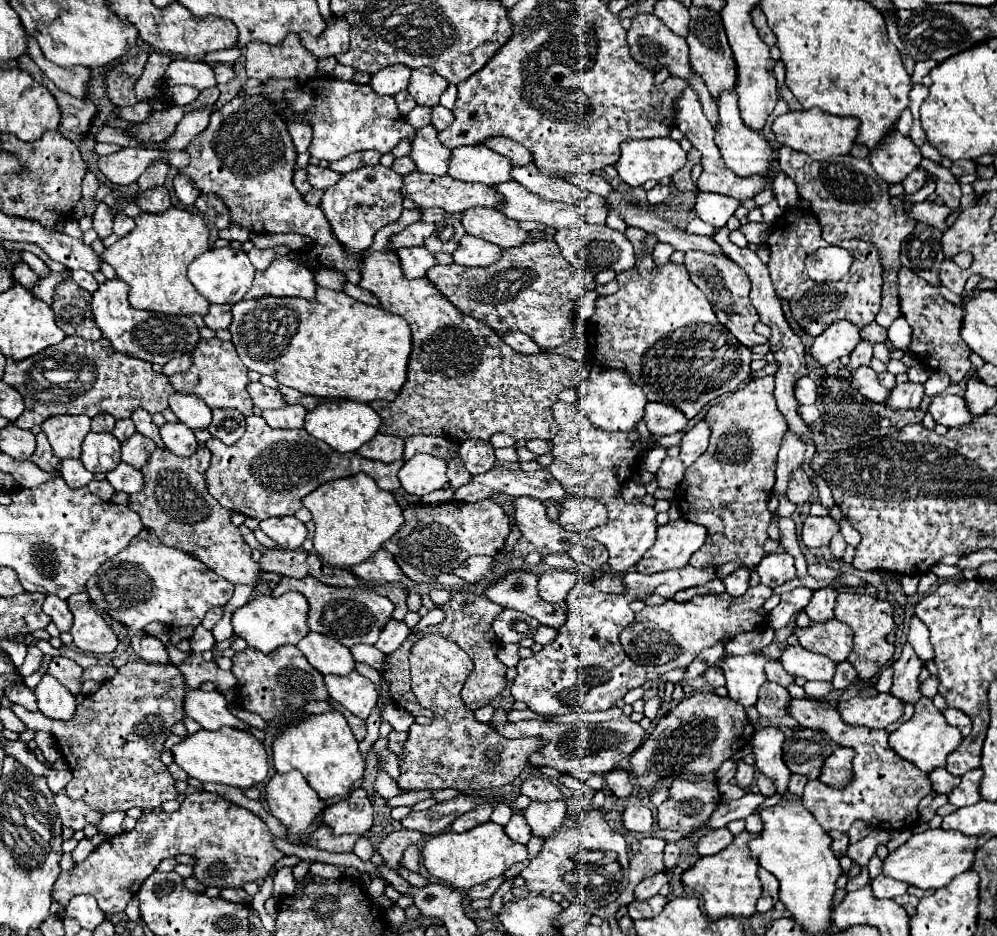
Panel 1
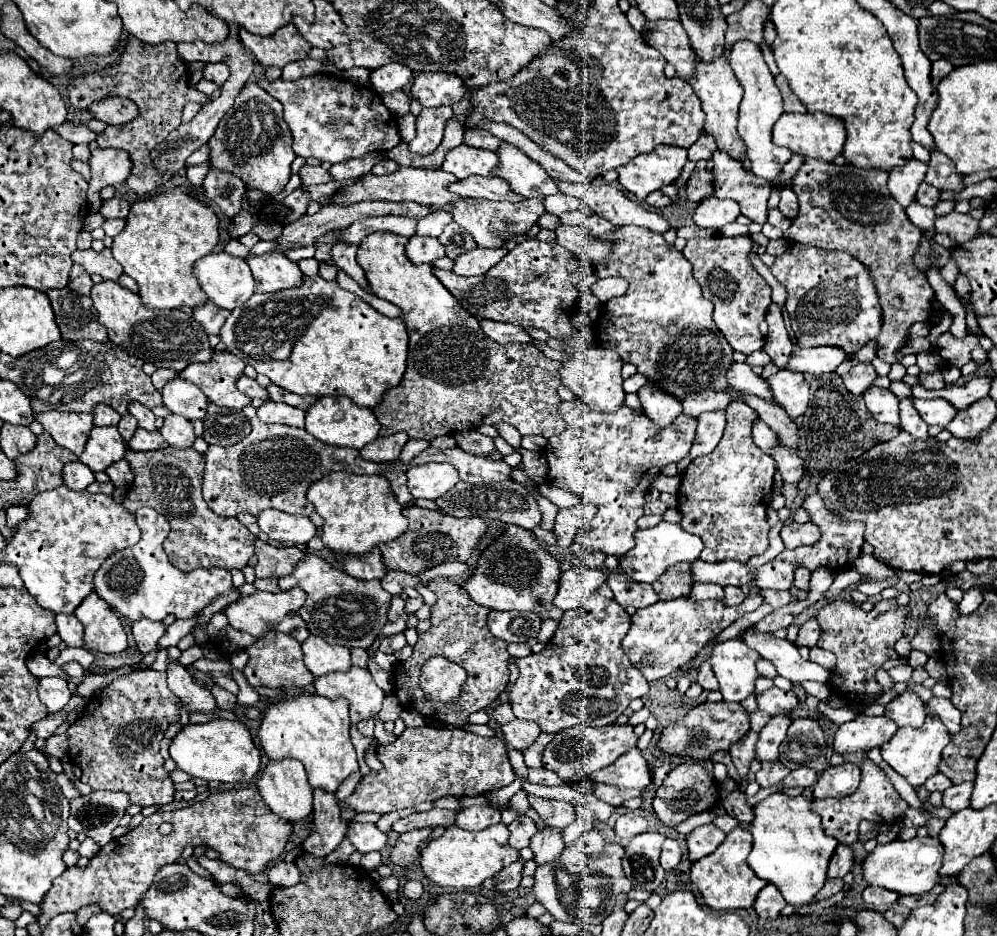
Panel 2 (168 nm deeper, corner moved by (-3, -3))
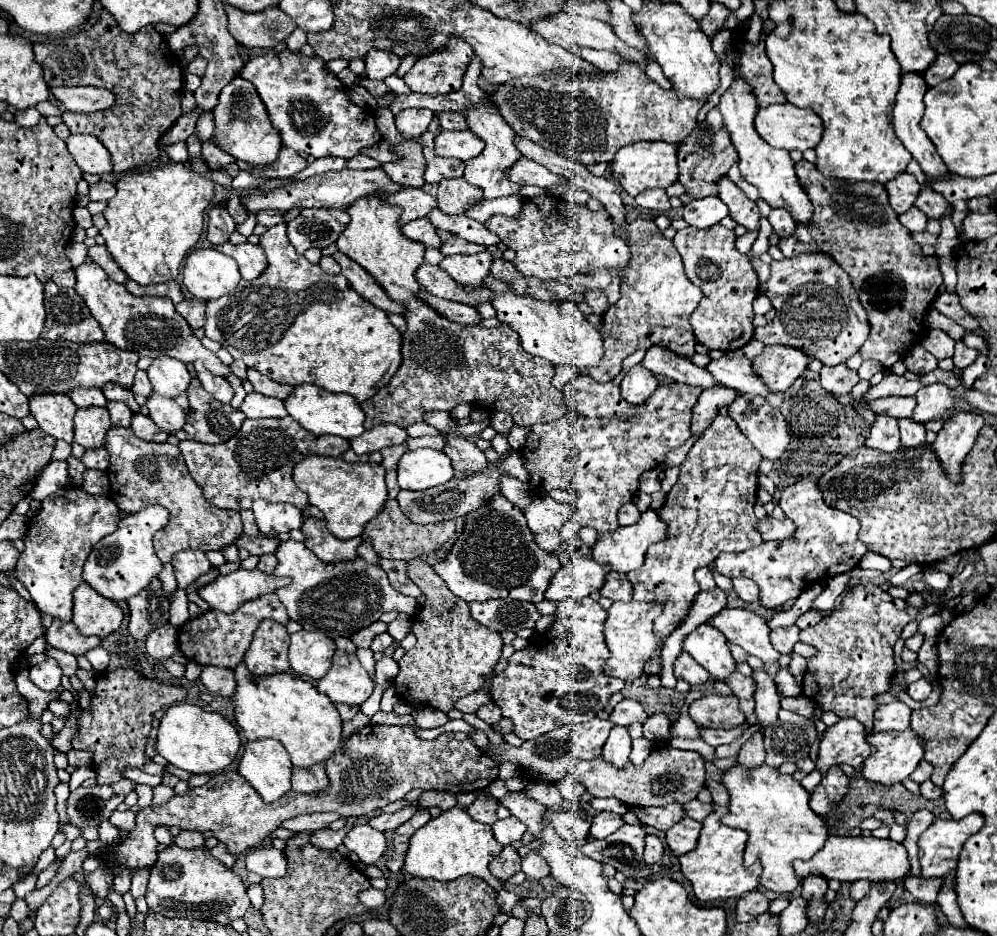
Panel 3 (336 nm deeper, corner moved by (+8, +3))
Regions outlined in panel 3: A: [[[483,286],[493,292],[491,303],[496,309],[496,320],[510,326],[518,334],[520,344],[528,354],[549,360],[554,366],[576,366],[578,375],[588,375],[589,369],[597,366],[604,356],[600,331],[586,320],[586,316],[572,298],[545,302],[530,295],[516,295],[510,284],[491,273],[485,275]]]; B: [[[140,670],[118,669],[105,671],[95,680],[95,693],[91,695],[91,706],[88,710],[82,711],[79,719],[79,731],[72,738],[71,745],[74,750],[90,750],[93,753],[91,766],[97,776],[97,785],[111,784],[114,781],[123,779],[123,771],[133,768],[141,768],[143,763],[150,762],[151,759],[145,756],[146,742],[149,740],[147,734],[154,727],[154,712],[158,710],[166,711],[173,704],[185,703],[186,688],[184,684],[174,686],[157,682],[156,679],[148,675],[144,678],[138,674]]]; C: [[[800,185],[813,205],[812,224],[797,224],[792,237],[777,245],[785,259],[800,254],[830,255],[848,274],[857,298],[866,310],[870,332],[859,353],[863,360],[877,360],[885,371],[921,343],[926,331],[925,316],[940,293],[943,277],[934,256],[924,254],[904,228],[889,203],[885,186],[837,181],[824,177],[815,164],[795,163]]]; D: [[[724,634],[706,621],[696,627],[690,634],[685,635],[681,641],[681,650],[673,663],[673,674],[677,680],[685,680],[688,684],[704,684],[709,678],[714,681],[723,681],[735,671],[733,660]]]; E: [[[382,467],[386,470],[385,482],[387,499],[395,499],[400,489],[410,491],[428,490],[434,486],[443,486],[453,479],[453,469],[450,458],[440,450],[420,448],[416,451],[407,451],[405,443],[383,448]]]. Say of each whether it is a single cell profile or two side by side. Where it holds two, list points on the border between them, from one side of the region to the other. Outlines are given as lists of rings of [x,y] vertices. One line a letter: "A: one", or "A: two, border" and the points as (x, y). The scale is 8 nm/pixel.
A: one
B: one
C: one
D: two, border (683, 651), (695, 659), (711, 677)
E: two, border (407, 451), (399, 458), (396, 464), (396, 480), (400, 488)

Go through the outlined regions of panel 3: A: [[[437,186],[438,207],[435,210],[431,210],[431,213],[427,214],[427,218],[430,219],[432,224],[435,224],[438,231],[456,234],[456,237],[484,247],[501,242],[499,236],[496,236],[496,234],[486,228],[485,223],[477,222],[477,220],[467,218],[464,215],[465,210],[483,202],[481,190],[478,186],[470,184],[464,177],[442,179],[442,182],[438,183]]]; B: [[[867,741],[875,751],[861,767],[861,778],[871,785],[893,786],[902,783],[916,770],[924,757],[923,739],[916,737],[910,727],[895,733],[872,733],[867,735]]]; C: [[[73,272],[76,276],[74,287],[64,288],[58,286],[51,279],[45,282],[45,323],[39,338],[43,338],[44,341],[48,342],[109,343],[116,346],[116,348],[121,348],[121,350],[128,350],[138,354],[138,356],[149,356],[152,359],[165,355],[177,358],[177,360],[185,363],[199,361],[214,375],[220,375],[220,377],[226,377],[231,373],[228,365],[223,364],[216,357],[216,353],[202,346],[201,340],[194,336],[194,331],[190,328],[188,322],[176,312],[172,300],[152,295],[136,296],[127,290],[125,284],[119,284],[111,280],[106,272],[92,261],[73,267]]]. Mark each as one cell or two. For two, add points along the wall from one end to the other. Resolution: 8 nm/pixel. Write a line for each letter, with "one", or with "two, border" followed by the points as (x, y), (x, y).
A: two, border (437, 208), (439, 207), (447, 214), (463, 215)
B: one
C: two, border (74, 287), (73, 289), (89, 309), (107, 342)

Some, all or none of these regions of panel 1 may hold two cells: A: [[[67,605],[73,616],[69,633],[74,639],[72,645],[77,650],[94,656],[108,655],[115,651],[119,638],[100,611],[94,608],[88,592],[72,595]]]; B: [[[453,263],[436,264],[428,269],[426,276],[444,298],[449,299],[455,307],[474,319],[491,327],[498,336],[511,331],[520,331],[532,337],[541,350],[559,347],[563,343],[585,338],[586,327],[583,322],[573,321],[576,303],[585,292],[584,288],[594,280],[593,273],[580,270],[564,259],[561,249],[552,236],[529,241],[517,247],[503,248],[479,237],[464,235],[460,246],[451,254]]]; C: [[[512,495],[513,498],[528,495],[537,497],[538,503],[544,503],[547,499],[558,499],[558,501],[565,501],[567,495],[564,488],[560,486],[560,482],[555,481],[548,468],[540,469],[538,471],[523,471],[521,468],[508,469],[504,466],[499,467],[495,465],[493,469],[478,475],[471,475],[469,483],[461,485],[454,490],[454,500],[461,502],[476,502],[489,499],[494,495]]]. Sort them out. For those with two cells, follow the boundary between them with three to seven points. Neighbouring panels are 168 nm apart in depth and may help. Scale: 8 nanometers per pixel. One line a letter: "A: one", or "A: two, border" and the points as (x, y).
A: one
B: two, border (503, 248), (499, 257), (487, 265), (466, 266), (456, 262), (453, 263)
C: one

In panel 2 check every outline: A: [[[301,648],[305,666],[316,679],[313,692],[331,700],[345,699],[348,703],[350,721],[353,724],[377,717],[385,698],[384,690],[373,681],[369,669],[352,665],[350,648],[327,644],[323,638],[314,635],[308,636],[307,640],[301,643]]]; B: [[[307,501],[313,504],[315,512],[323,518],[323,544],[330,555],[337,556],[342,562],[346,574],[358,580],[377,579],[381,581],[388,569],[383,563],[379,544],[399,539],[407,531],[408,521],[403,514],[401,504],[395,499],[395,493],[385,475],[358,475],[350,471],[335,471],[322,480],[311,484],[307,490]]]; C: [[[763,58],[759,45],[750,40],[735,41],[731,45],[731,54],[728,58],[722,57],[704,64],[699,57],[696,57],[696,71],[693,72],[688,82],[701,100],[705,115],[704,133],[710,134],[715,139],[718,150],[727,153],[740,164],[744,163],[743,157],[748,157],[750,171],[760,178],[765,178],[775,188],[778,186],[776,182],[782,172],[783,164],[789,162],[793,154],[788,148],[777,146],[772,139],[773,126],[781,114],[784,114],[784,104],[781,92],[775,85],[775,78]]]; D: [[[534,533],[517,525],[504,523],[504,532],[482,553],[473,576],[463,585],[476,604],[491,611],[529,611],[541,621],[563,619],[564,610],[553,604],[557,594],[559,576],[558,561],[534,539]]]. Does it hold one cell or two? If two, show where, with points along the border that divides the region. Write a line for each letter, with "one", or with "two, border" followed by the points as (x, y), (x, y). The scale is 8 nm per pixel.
A: two, border (352, 666), (346, 671), (325, 673), (316, 679)
B: two, border (377, 547), (374, 547), (365, 555), (349, 557), (339, 554), (337, 556)
C: two, border (728, 58), (728, 64), (743, 93), (737, 109), (737, 130), (746, 147), (746, 156)
D: one

